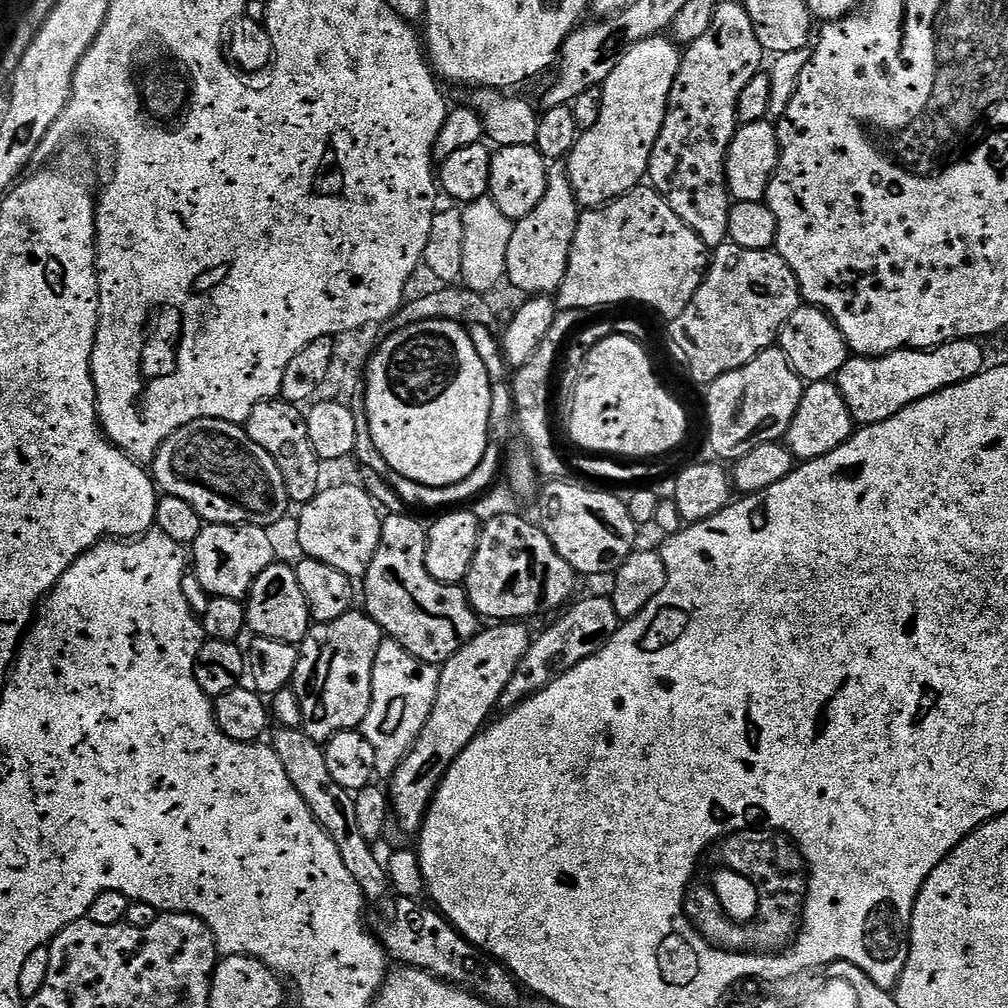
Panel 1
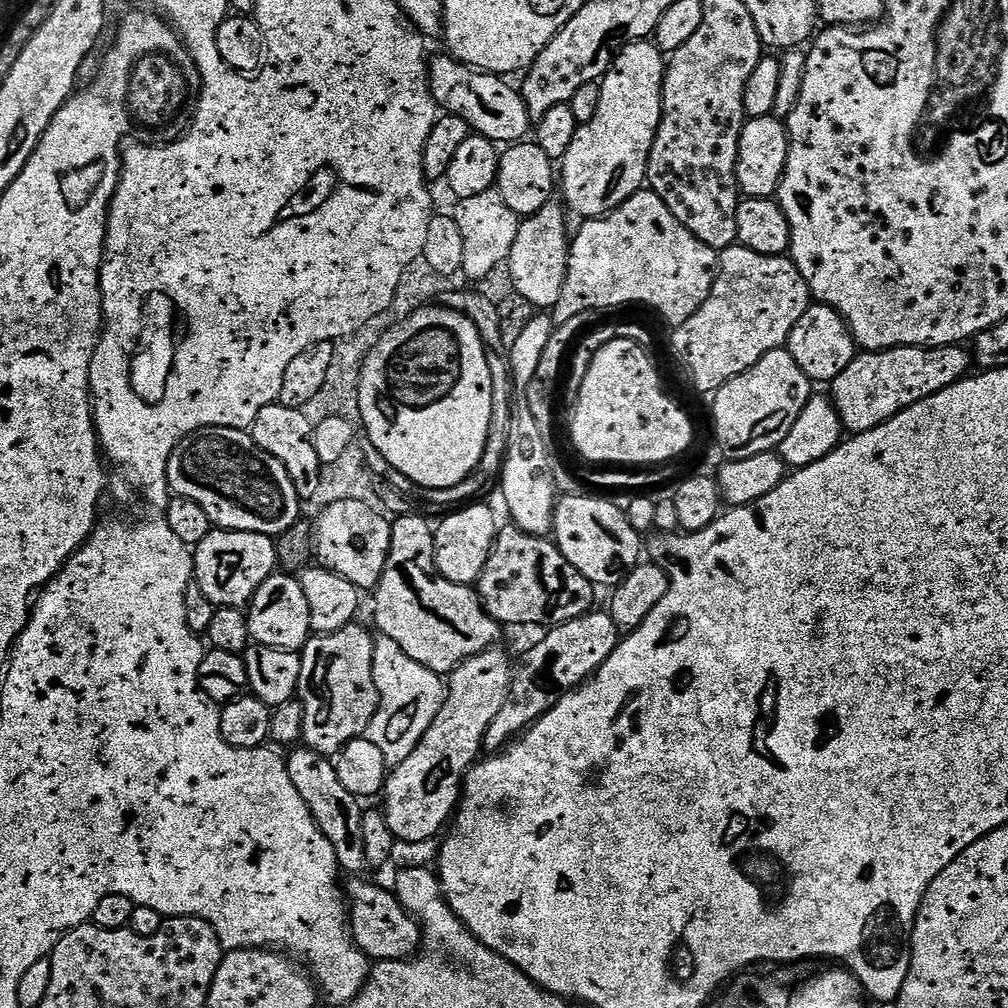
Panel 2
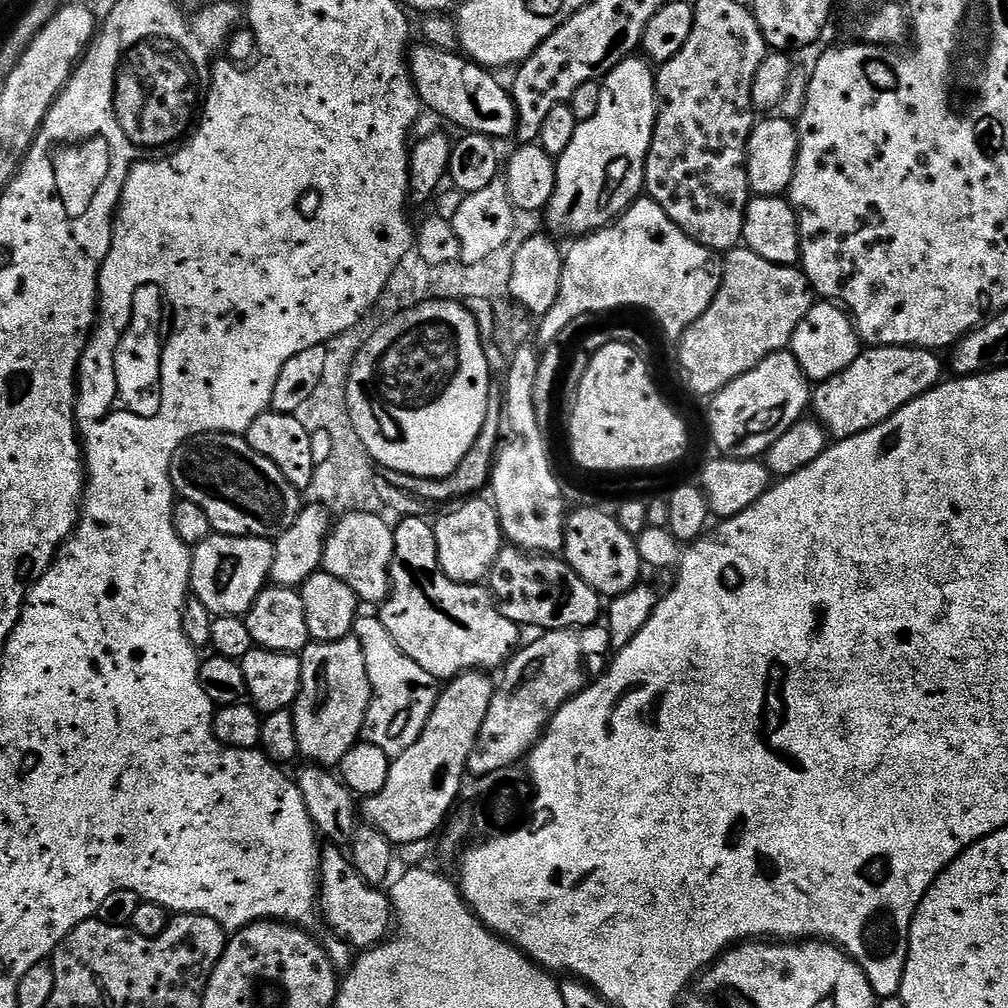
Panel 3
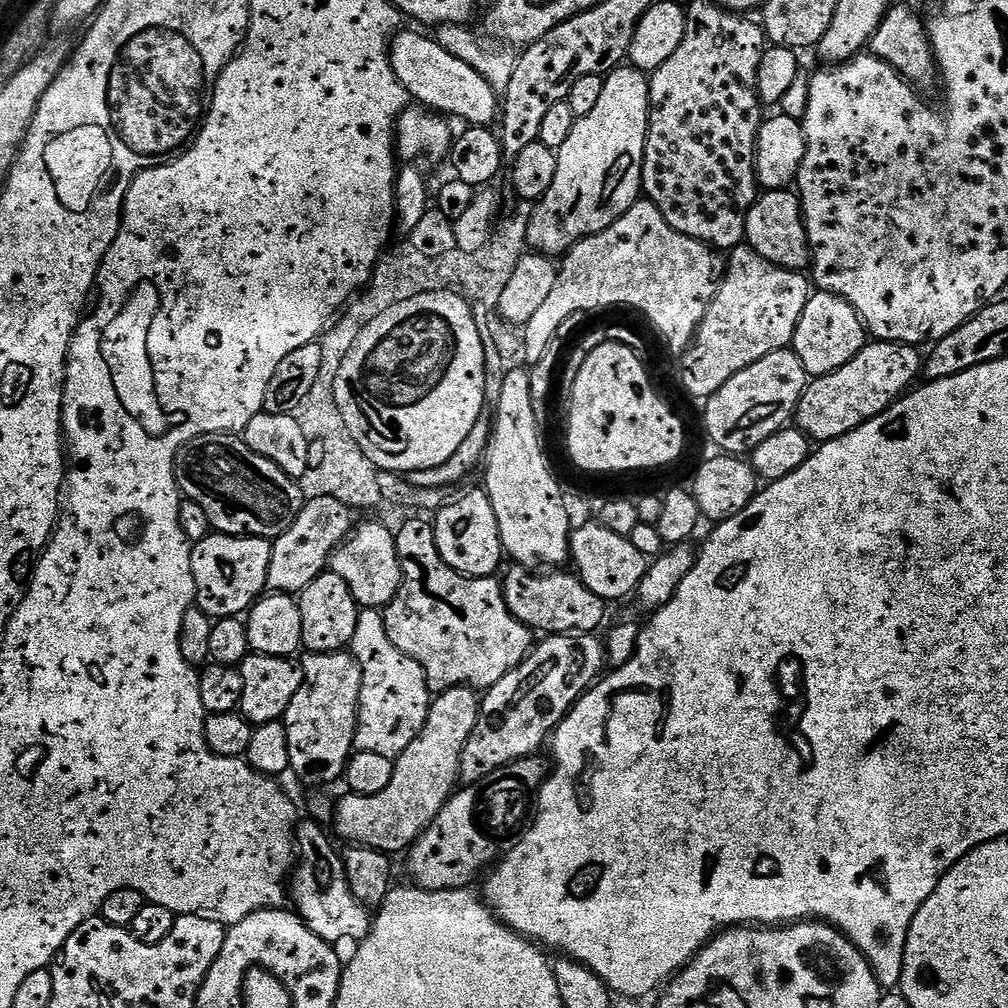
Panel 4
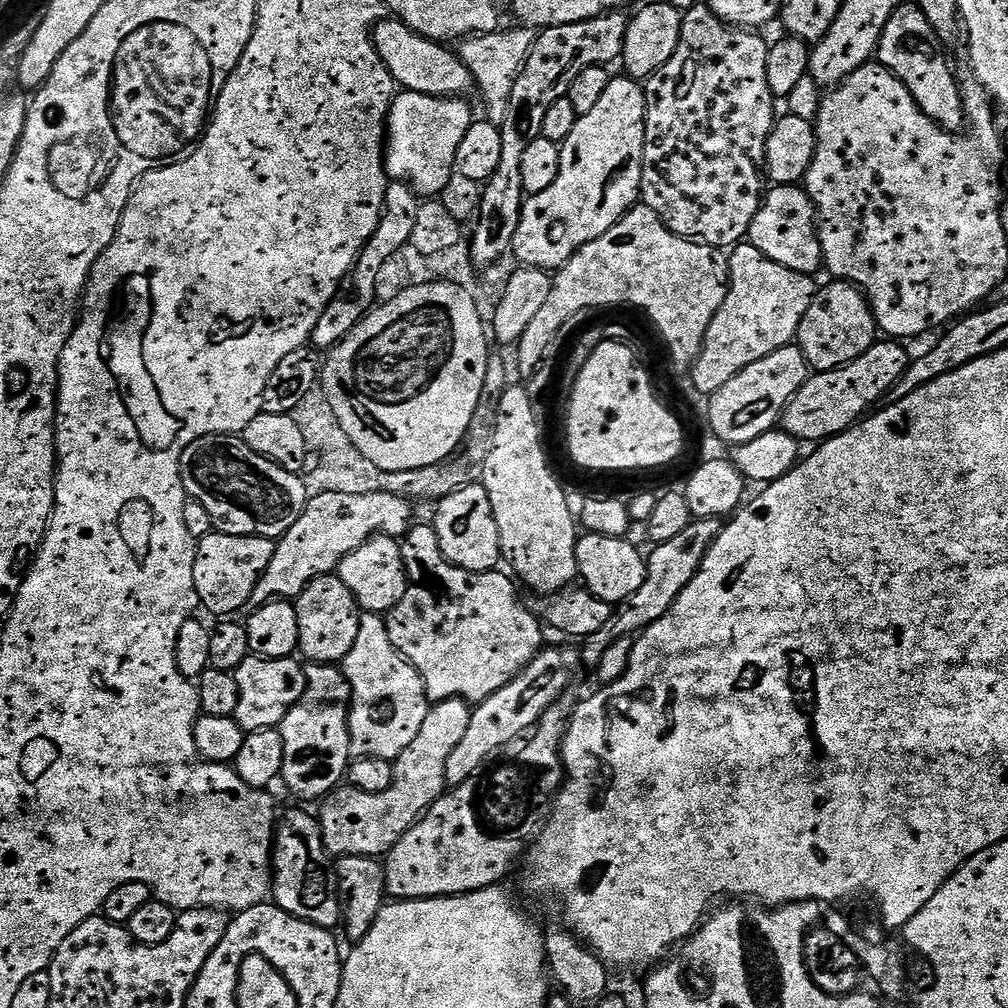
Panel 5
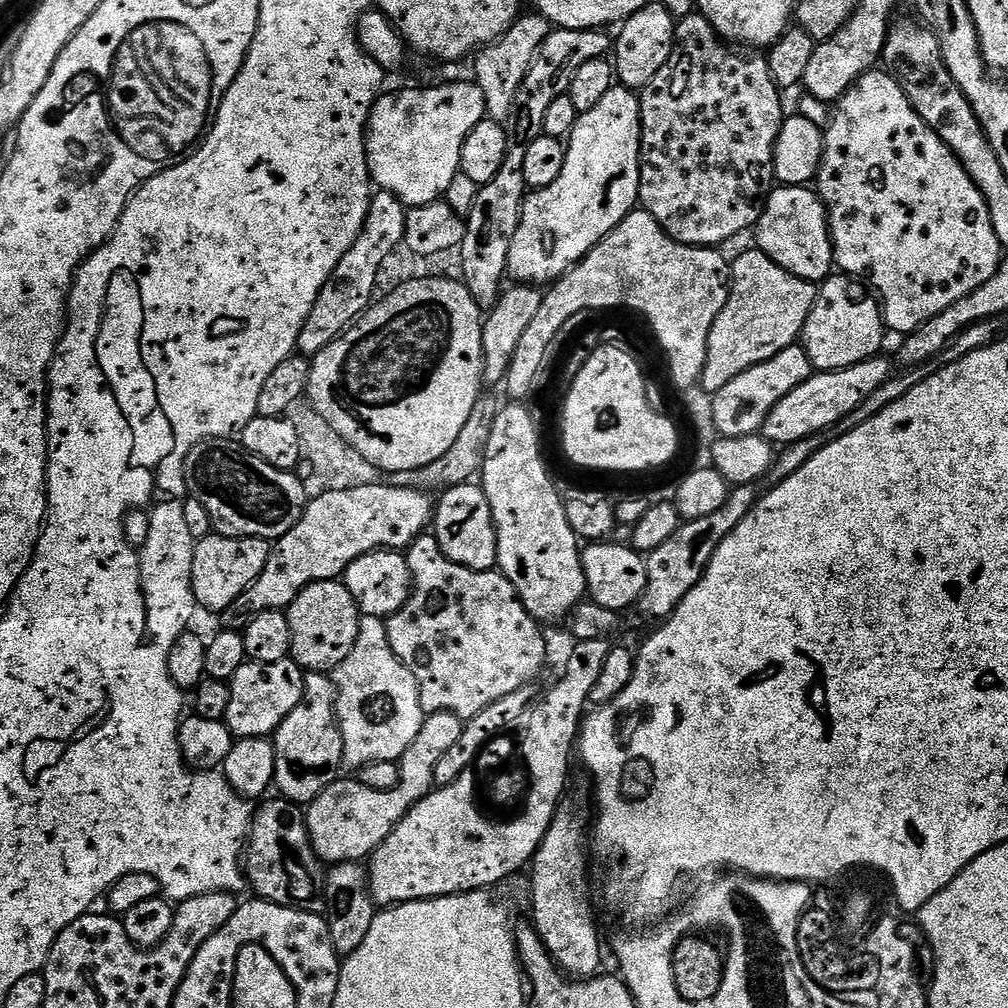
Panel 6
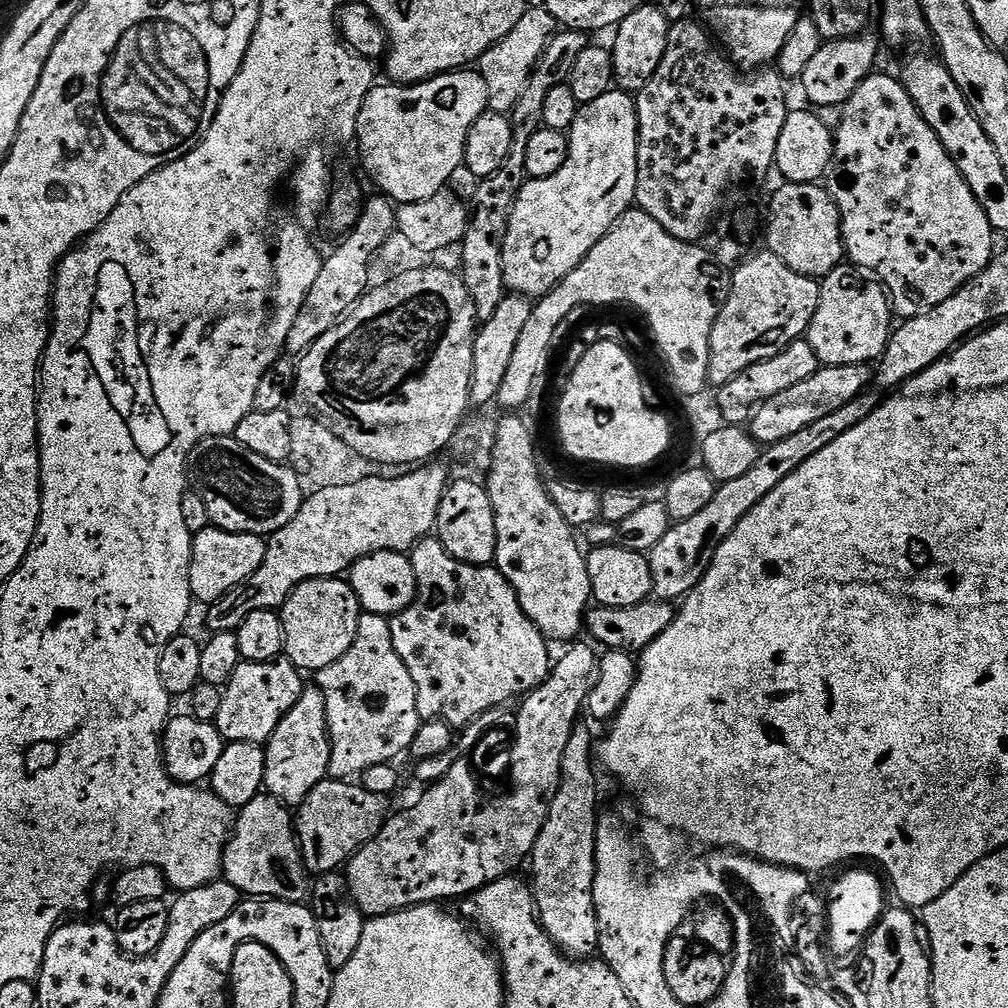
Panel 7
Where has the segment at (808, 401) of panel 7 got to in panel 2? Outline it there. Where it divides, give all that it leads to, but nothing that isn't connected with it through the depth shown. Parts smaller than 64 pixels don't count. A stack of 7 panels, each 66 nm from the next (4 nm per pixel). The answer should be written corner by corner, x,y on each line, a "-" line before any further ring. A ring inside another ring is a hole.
949,346
946,348
882,348
879,350
864,350
861,351
850,362
850,366
846,366
846,370
842,370
842,374
838,374
838,378
834,378
830,381
830,399
832,405
835,406
837,414
840,415
840,423
843,431
848,434
855,434
857,432
865,432
866,430
874,430
878,425
884,424
890,418
894,418
902,410
906,410
910,406
917,404
922,398
930,398
930,394
938,394
946,386
951,384
957,384
960,380
965,379
969,375
970,369
968,369
968,360
970,364
970,356
963,352
963,347

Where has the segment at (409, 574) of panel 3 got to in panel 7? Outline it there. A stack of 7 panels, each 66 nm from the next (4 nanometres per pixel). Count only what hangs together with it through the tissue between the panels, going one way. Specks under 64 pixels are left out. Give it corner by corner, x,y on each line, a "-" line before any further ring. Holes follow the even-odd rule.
425,538
411,549
410,559
414,566
414,574
416,575
416,600
404,612
391,617
392,637
394,638
394,650
398,650
398,658
402,658
402,662
410,670
410,678
414,678
414,686
416,687
416,705
418,706
418,714
421,721
424,722
443,722
453,730
463,730
469,724
473,724
480,716
485,716
487,712
503,709
503,704
508,704
511,700
519,701
521,698
533,692
535,688
539,688
550,675
550,660
548,664
548,648
549,641
545,640
544,635
534,626
534,622
530,622
530,618
522,610
522,606
518,602
516,592
510,586
510,582
506,582
506,578
495,566
481,566
479,564
467,564
461,560
456,560
442,546
439,538

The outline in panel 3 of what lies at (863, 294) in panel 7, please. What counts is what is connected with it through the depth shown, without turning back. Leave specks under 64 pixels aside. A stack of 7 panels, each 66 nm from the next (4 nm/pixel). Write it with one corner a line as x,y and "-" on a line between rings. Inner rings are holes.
816,302
804,315
802,322
798,322
790,351
809,381
819,382
849,368
854,358
861,354
862,341
851,315
839,303

